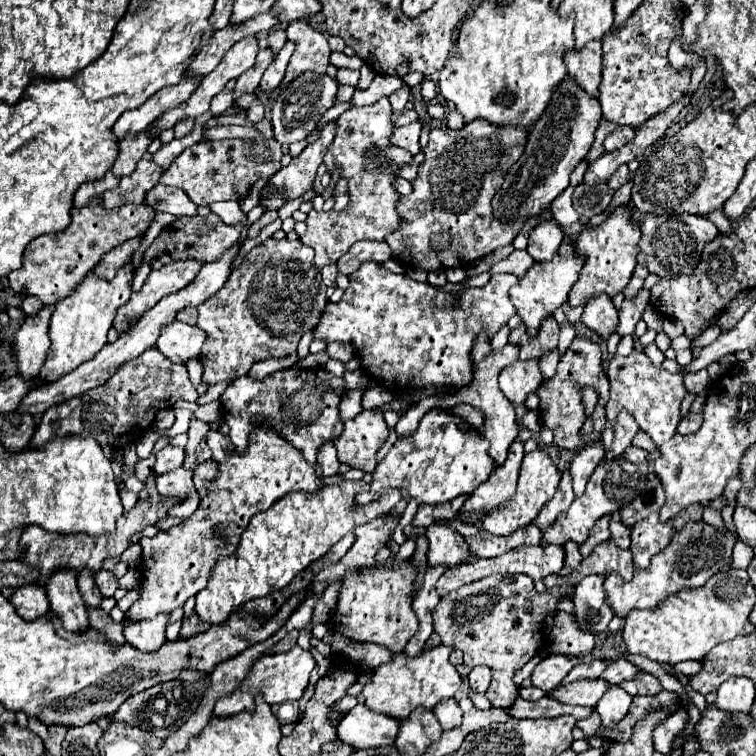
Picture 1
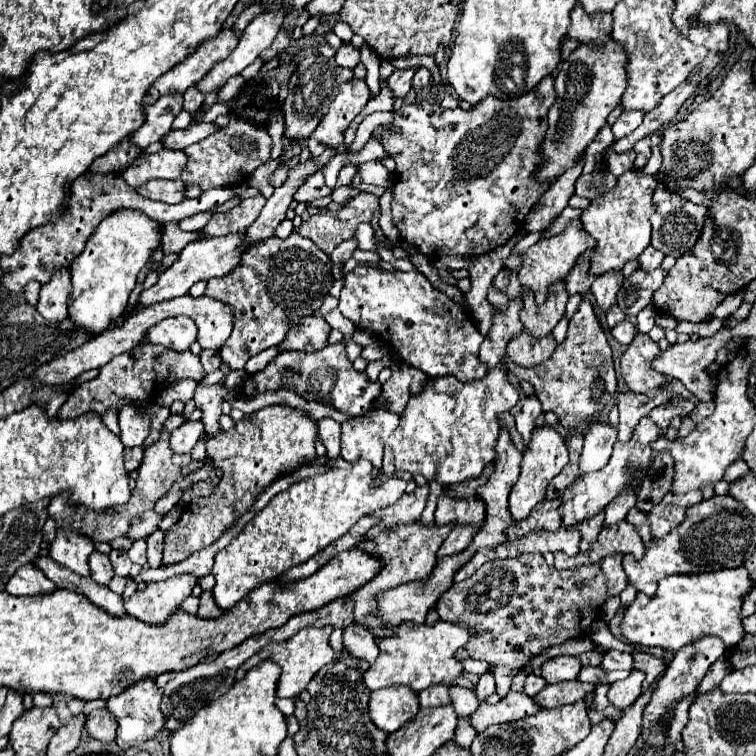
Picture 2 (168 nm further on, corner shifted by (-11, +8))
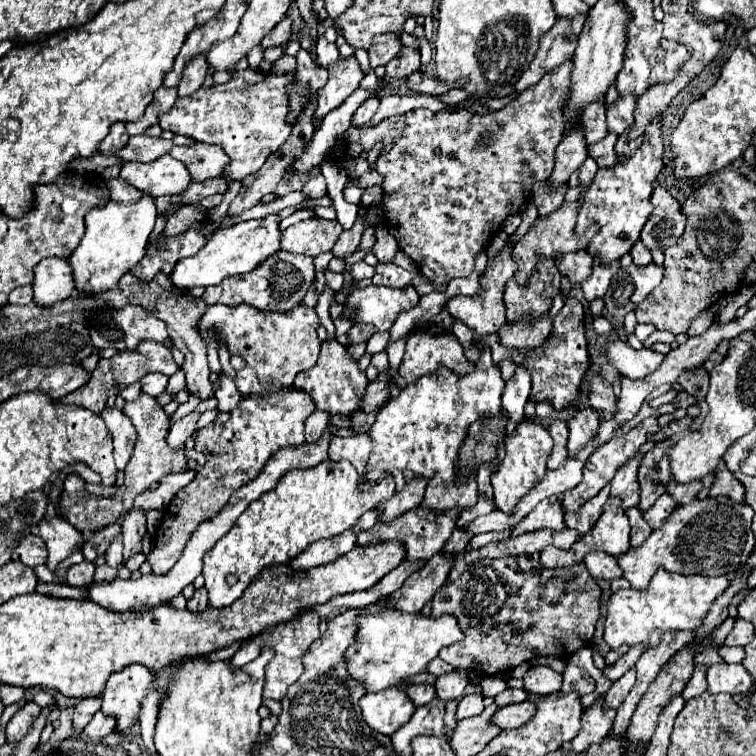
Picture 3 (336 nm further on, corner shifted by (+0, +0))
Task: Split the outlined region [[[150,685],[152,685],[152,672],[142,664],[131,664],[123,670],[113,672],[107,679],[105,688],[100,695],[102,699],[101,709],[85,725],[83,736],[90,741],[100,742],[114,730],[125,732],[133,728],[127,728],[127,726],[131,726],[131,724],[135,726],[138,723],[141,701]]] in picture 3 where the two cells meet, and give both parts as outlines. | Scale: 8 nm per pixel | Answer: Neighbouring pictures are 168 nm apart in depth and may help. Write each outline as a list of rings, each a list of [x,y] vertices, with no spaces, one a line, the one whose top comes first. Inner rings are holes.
[[[131,664],[107,679],[100,695],[101,711],[117,719],[116,731],[127,731],[138,723],[140,705],[152,685],[152,672],[142,664]]]
[[[101,709],[93,715],[91,721],[85,725],[83,736],[90,741],[100,742],[105,739],[109,733],[114,732],[117,719],[110,714],[104,714]]]

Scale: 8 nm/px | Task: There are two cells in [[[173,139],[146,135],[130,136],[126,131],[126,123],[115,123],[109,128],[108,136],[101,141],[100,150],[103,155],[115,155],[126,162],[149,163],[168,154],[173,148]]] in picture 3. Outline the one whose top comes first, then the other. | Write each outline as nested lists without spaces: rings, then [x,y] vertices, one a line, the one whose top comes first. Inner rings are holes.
[[[115,123],[109,128],[108,136],[101,141],[98,152],[110,156],[112,151],[121,151],[127,141],[129,141],[129,133],[126,131],[126,123]]]
[[[146,135],[130,136],[129,141],[121,151],[112,151],[112,155],[126,162],[149,163],[168,154],[173,148],[173,139],[152,137]]]

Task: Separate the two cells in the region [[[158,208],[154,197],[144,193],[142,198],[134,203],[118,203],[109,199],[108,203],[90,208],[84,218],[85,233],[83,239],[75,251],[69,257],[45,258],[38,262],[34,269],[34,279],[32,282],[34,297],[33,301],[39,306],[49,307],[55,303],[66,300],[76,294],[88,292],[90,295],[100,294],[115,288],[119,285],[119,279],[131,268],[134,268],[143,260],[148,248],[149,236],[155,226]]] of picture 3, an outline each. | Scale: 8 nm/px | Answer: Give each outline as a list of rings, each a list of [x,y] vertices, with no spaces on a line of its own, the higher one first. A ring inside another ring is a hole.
[[[147,193],[134,203],[118,203],[109,199],[106,204],[90,208],[84,218],[83,239],[69,256],[75,292],[94,295],[119,285],[119,279],[143,260],[157,214],[155,199]]]
[[[69,257],[45,258],[38,262],[32,285],[32,302],[42,307],[52,306],[76,294]]]

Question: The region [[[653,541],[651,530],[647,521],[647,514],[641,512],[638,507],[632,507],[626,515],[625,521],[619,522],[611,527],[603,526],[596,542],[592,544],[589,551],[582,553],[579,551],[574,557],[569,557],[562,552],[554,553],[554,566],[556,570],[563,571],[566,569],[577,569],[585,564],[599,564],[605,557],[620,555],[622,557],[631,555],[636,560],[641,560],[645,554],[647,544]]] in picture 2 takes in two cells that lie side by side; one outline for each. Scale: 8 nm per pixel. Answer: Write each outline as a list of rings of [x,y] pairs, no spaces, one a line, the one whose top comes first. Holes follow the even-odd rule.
[[[632,507],[628,511],[625,521],[629,522],[629,524],[632,524],[632,526],[636,528],[638,535],[640,535],[640,539],[645,542],[645,545],[653,541],[651,530],[647,521],[647,514],[645,512],[641,512],[638,507]]]
[[[627,521],[619,522],[611,527],[603,526],[596,542],[589,551],[579,551],[574,557],[562,552],[554,553],[554,566],[556,570],[577,569],[585,564],[599,564],[605,557],[631,555],[641,560],[647,545],[640,539],[636,528]]]

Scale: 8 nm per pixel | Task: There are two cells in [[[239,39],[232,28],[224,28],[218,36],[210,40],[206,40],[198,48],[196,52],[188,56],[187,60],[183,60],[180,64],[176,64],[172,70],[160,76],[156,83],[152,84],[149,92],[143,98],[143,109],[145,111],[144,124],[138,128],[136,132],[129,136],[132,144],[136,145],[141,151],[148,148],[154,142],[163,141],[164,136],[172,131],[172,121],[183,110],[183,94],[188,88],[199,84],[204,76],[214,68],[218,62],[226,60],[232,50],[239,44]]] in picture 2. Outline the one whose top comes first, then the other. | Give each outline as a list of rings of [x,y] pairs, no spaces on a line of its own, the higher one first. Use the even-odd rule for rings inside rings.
[[[222,27],[218,36],[200,44],[187,60],[176,64],[152,84],[143,98],[143,109],[152,106],[161,96],[184,94],[188,88],[199,84],[215,64],[226,60],[239,44],[239,39],[232,28]]]
[[[183,94],[161,96],[152,106],[145,108],[144,124],[129,136],[141,151],[154,142],[163,141],[172,131],[172,121],[183,110]]]

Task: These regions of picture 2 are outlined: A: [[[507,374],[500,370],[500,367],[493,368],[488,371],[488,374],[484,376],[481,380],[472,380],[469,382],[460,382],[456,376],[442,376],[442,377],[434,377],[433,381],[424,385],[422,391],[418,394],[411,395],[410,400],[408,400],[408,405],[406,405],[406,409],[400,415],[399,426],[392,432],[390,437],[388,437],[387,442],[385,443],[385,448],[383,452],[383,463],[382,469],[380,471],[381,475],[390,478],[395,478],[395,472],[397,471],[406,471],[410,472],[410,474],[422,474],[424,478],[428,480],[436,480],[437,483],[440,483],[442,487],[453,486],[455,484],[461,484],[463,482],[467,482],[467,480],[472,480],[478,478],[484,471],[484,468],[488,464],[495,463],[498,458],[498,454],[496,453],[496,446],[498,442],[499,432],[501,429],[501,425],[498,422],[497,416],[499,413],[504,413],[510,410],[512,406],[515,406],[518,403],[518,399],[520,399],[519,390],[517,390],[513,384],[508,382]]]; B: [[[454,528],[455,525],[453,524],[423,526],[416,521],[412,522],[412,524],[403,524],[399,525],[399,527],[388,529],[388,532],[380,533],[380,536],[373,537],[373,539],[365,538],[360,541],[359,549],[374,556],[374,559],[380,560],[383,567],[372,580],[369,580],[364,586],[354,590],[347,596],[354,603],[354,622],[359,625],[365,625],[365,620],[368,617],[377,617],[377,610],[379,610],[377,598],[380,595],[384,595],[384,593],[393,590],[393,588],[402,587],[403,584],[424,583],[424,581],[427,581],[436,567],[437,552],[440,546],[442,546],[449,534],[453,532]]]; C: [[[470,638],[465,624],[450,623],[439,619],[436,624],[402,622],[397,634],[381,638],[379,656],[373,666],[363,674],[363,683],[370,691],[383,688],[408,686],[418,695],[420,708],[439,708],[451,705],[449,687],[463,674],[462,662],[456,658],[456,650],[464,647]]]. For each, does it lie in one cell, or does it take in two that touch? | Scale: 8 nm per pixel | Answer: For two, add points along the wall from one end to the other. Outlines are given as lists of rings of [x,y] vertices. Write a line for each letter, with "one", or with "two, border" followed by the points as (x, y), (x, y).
A: one
B: one
C: two, border (448, 687), (441, 683), (426, 687), (418, 694)

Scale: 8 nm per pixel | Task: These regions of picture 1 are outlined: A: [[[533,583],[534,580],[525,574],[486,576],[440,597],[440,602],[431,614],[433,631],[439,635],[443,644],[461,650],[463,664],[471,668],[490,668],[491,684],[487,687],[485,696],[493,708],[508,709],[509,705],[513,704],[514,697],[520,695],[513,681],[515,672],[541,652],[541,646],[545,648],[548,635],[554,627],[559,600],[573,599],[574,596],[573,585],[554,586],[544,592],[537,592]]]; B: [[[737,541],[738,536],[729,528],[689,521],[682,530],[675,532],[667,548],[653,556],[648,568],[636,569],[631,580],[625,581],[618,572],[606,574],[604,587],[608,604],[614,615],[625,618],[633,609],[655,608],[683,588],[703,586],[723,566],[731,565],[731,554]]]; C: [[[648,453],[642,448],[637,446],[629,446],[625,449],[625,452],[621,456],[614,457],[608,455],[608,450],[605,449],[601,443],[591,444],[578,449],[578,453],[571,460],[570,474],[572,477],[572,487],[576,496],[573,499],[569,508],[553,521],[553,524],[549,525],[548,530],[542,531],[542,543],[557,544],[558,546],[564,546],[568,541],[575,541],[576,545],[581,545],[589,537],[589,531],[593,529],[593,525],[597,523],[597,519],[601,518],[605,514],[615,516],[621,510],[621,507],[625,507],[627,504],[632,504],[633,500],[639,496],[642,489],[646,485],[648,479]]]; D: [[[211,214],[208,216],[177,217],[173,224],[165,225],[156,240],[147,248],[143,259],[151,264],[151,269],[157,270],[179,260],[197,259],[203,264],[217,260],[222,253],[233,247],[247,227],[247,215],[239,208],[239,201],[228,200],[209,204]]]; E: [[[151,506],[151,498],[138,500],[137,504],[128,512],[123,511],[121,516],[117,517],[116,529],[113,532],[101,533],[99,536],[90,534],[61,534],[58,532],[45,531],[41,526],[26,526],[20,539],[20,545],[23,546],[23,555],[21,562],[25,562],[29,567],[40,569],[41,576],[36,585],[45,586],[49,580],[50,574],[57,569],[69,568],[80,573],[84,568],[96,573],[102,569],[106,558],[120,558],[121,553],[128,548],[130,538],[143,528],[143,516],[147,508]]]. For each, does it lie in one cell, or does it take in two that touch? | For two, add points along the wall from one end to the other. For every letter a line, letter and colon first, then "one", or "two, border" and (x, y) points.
A: one
B: one
C: two, border (608, 455), (594, 468), (586, 481), (584, 491), (576, 497)
D: two, border (211, 213), (215, 213), (226, 223), (241, 222), (245, 227)
E: one

